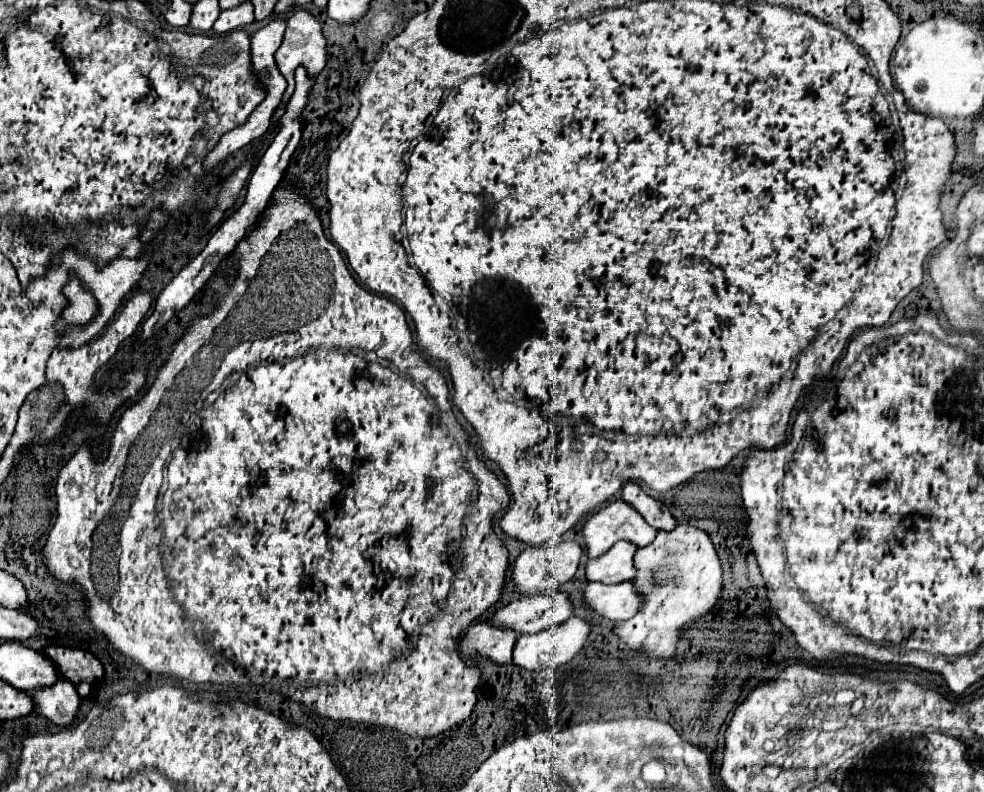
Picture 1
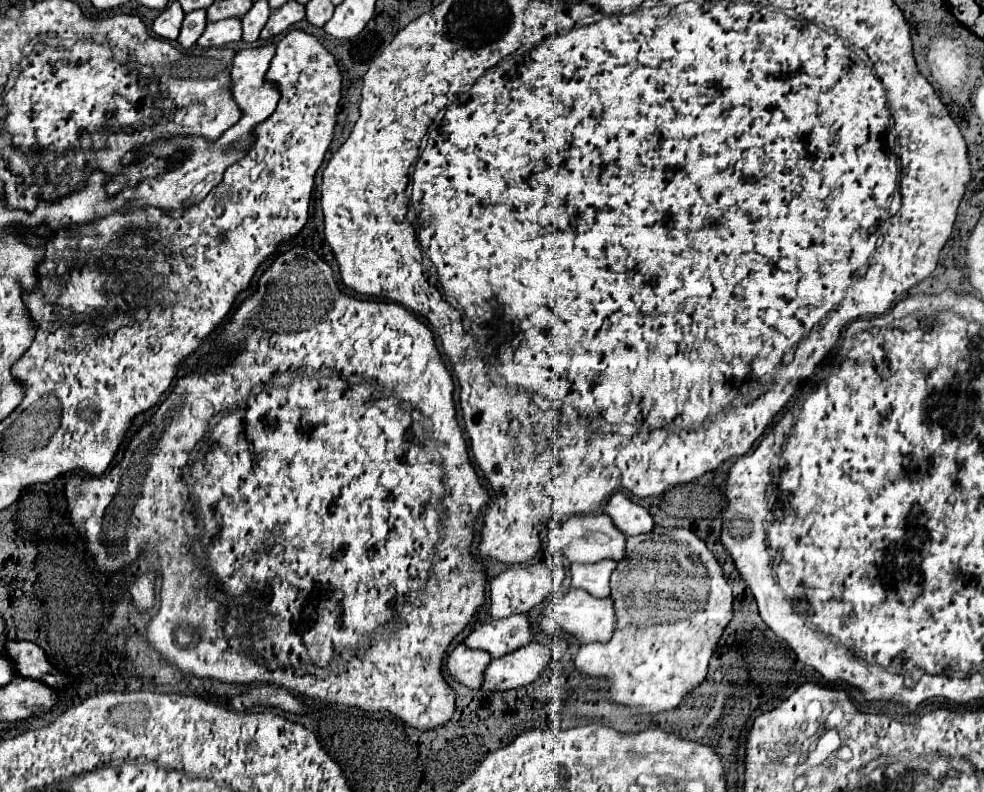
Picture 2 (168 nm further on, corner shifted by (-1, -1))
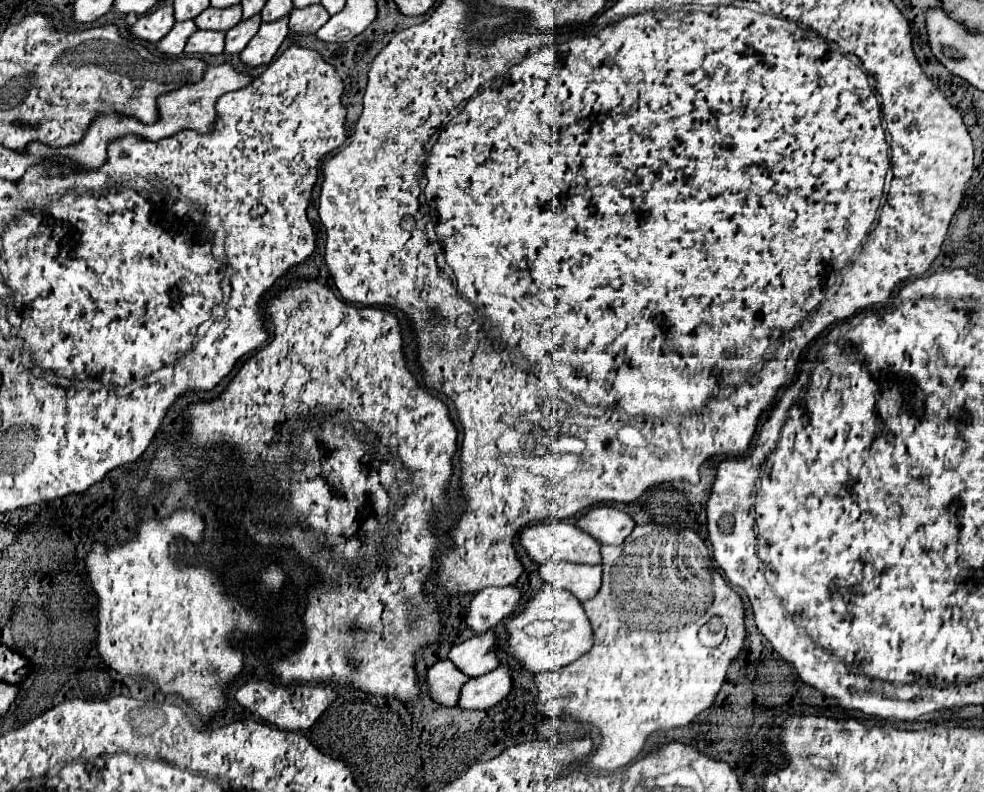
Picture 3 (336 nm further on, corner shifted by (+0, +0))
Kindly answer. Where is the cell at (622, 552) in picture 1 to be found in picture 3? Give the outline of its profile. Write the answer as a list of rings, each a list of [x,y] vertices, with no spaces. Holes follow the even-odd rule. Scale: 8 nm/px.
[[[549,560],[539,568],[539,574],[545,582],[569,590],[581,602],[593,598],[601,588],[601,566],[591,564],[571,564],[571,562],[555,562]]]

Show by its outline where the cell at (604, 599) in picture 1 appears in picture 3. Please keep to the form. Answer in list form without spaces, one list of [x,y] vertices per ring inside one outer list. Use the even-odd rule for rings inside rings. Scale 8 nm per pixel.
[[[543,584],[525,604],[523,614],[515,614],[507,624],[509,652],[533,674],[557,670],[583,656],[593,646],[593,628],[583,604],[567,590]]]

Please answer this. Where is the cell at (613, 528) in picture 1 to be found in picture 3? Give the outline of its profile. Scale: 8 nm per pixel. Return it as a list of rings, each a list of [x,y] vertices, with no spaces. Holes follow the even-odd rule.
[[[541,522],[541,528],[525,528],[521,532],[521,546],[529,552],[531,560],[535,560],[539,564],[545,564],[547,560],[601,564],[601,542],[595,542],[595,538],[591,534],[587,534],[577,524],[571,524],[571,522],[557,522],[557,524]]]

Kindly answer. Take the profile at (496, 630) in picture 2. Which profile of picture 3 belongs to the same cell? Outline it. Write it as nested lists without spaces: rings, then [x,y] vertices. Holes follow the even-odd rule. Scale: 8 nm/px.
[[[493,630],[475,634],[465,642],[453,646],[449,652],[449,660],[471,678],[491,672],[493,668],[499,666],[499,652],[493,648],[493,642],[495,642]]]

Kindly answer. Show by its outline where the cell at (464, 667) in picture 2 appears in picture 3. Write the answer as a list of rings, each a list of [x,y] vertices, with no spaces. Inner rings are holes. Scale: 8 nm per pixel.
[[[441,660],[433,664],[427,672],[427,684],[431,688],[431,698],[445,706],[455,706],[461,696],[463,684],[469,680],[467,674],[463,674],[457,666],[451,664],[451,660]]]

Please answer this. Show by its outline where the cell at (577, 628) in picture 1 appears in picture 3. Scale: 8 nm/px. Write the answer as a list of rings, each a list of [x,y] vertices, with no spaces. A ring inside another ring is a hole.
[[[501,664],[483,676],[471,678],[461,690],[459,706],[465,710],[485,710],[499,704],[513,688],[511,672],[509,664]]]

